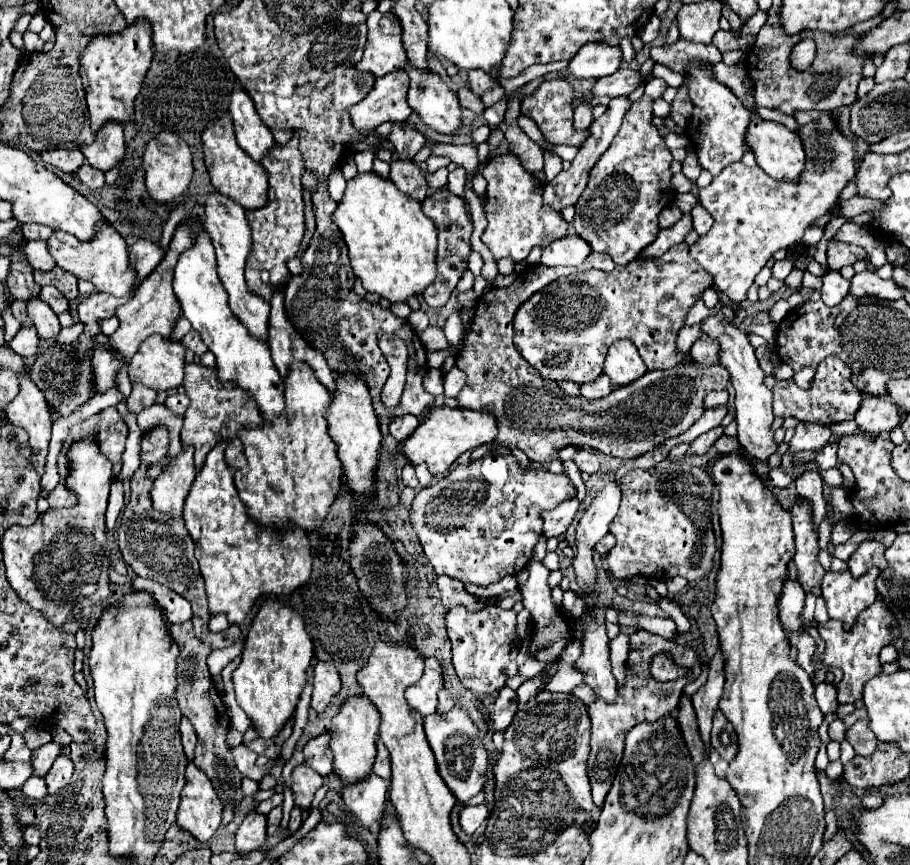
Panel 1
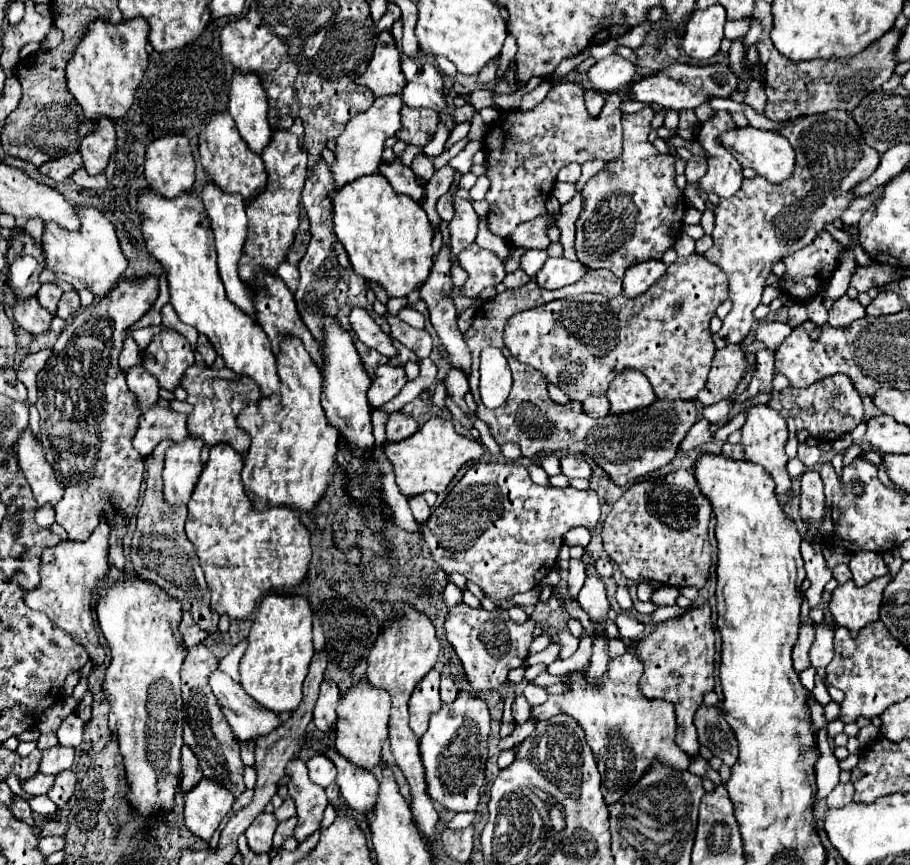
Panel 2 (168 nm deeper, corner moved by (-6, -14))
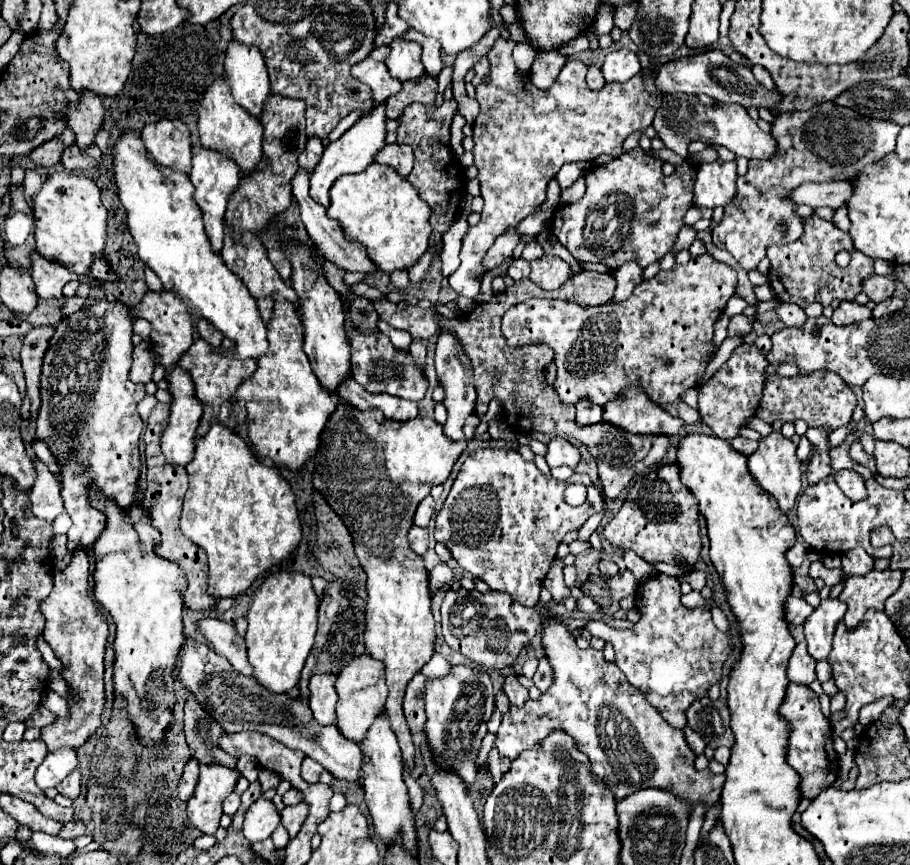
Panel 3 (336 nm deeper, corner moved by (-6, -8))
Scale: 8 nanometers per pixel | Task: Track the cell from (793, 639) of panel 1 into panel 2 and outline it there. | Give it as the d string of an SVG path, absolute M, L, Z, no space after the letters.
M818 624L816 630L816 640L810 648L810 662L814 668L826 668L828 662L834 658L834 646L832 646L832 636L834 632L826 628L826 624Z

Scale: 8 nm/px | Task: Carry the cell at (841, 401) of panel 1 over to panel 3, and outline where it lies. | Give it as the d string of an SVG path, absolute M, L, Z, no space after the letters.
M810 372L804 376L798 374L794 378L782 378L774 374L766 380L764 396L756 416L768 424L774 424L776 420L796 422L802 418L808 426L826 426L828 430L836 430L852 420L854 408L856 396L852 388L834 372Z

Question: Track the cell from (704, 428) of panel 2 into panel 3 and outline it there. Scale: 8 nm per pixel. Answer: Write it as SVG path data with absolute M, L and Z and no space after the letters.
M630 386L624 396L614 402L608 402L604 408L602 422L614 424L616 428L632 434L664 434L672 436L684 426L684 422L666 410L662 410L656 402L648 400L638 386Z

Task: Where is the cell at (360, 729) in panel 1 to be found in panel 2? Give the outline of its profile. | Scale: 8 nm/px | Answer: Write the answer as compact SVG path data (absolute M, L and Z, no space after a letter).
M358 682L338 704L336 740L334 748L358 768L374 770L382 762L382 746L388 740L388 718L390 718L390 696L382 688L368 686L368 682Z

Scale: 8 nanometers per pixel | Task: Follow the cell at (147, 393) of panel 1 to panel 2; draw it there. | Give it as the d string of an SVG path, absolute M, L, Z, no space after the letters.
M142 366L130 368L126 374L126 382L128 382L128 388L136 394L136 406L142 414L158 404L160 386L156 378L152 378L152 374L148 374Z

